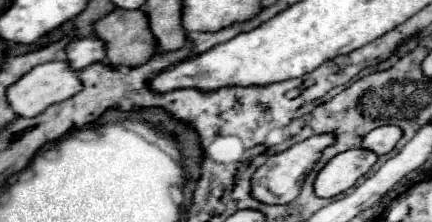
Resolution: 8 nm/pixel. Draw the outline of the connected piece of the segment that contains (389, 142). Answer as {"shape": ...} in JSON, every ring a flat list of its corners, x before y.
{"shape":[[380,126,364,136,362,148,374,152,376,156,384,156,396,146,400,138,402,138,402,130,398,130,398,126]]}

